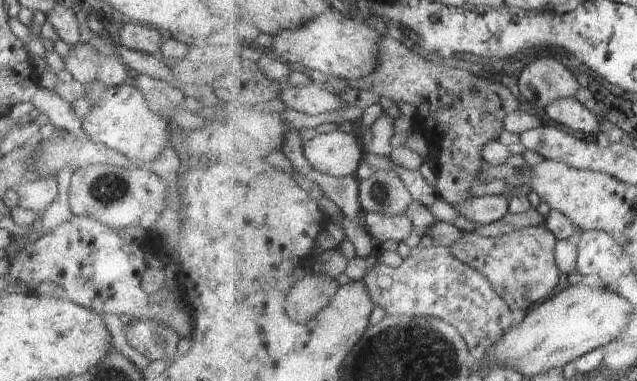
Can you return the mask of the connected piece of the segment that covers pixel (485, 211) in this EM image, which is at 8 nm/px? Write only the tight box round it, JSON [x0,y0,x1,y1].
[452,195,510,225]

